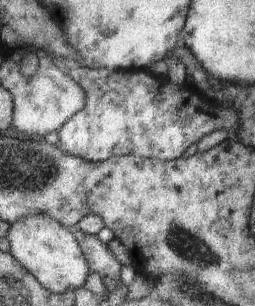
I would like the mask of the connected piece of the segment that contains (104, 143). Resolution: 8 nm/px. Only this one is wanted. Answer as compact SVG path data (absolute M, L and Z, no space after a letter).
M70 68L68 76L88 93L90 101L83 111L72 116L58 131L60 148L70 156L100 162L122 155L136 155L154 160L174 160L183 156L191 144L197 144L206 134L214 130L228 130L233 134L238 129L239 116L231 108L218 106L209 101L201 92L171 84L168 78L152 74L150 70L112 70L112 68Z

